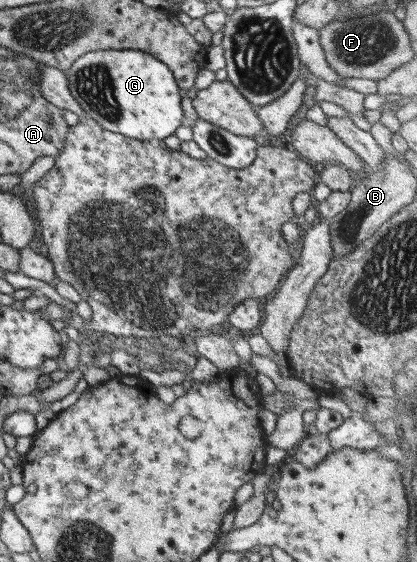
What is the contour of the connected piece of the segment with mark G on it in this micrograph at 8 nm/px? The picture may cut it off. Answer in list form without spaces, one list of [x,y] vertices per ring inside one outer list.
[[[138,49],[95,50],[78,57],[64,72],[67,78],[69,95],[89,117],[103,129],[120,133],[125,137],[147,142],[173,135],[174,131],[183,125],[183,111],[180,99],[183,94],[176,85],[171,70],[157,58]]]

